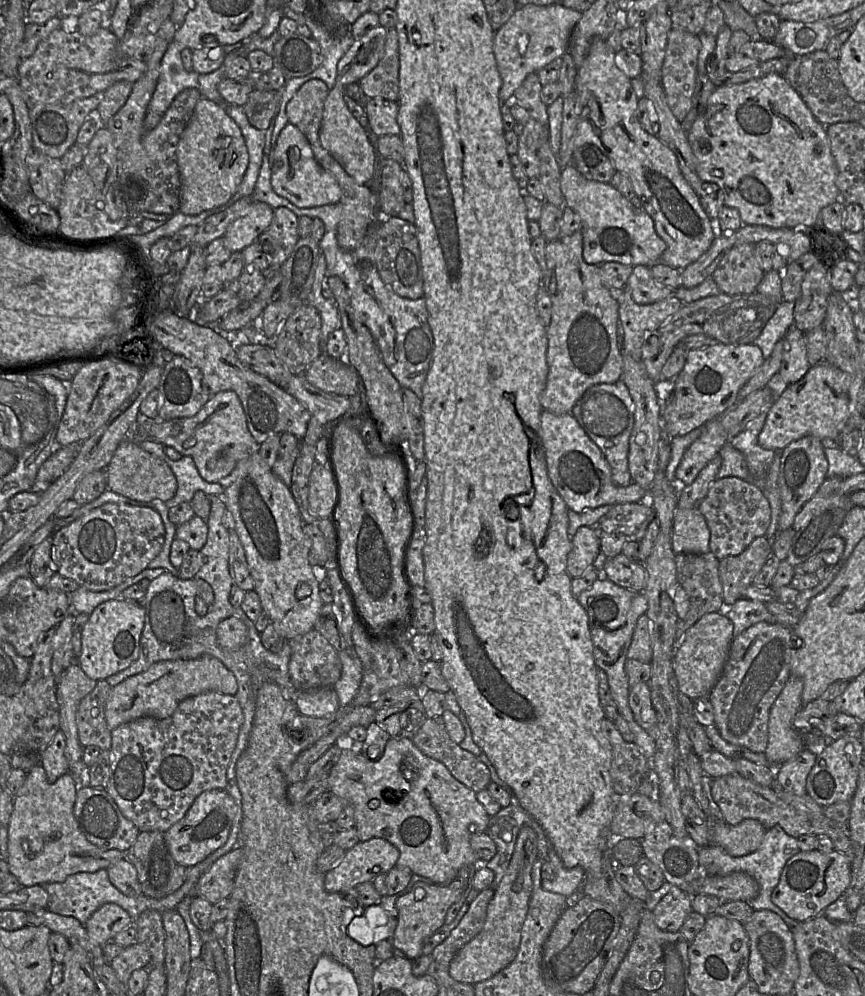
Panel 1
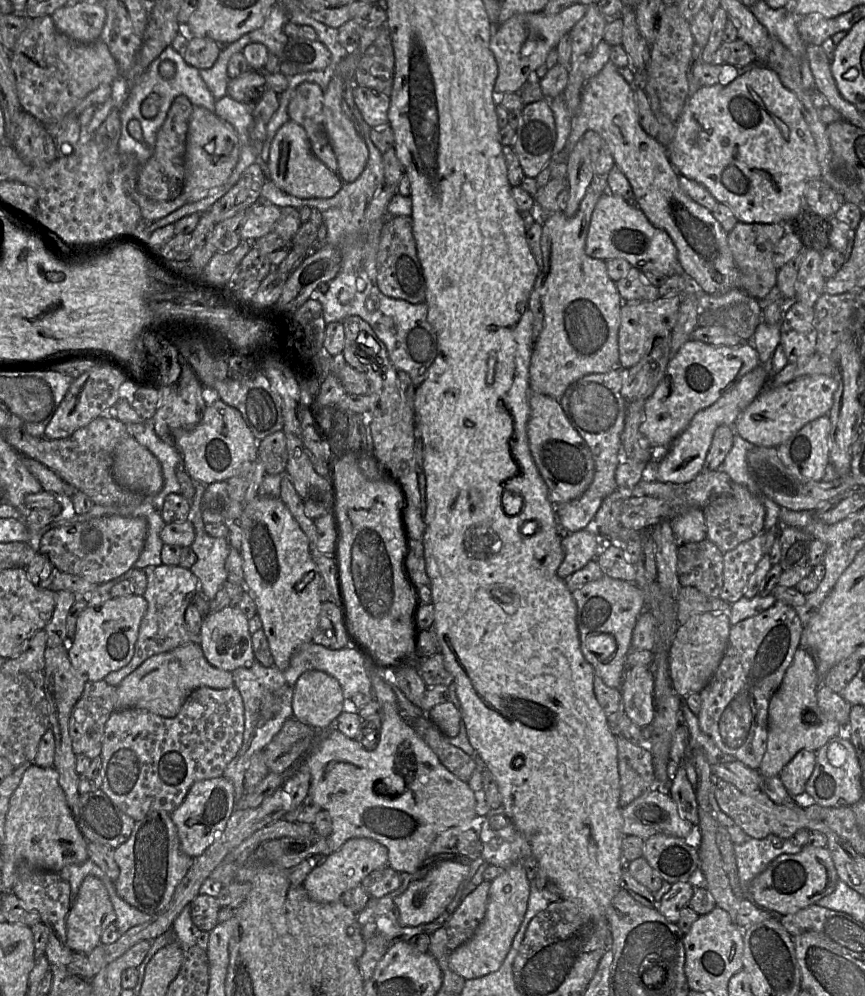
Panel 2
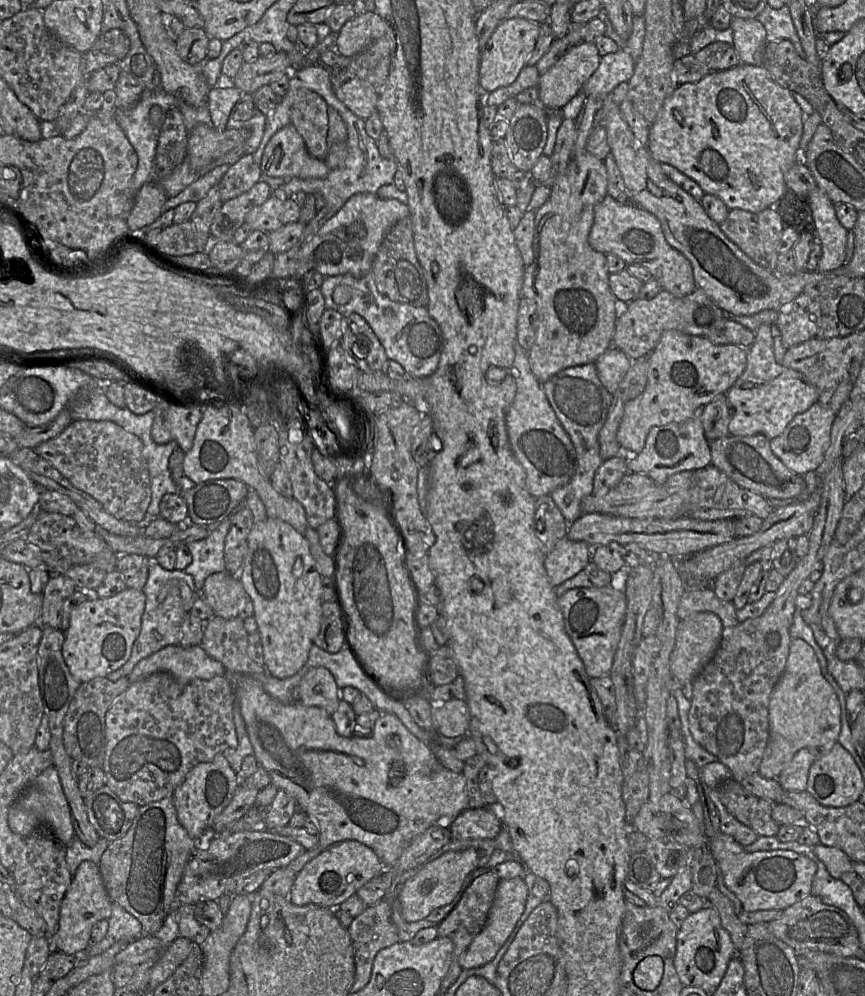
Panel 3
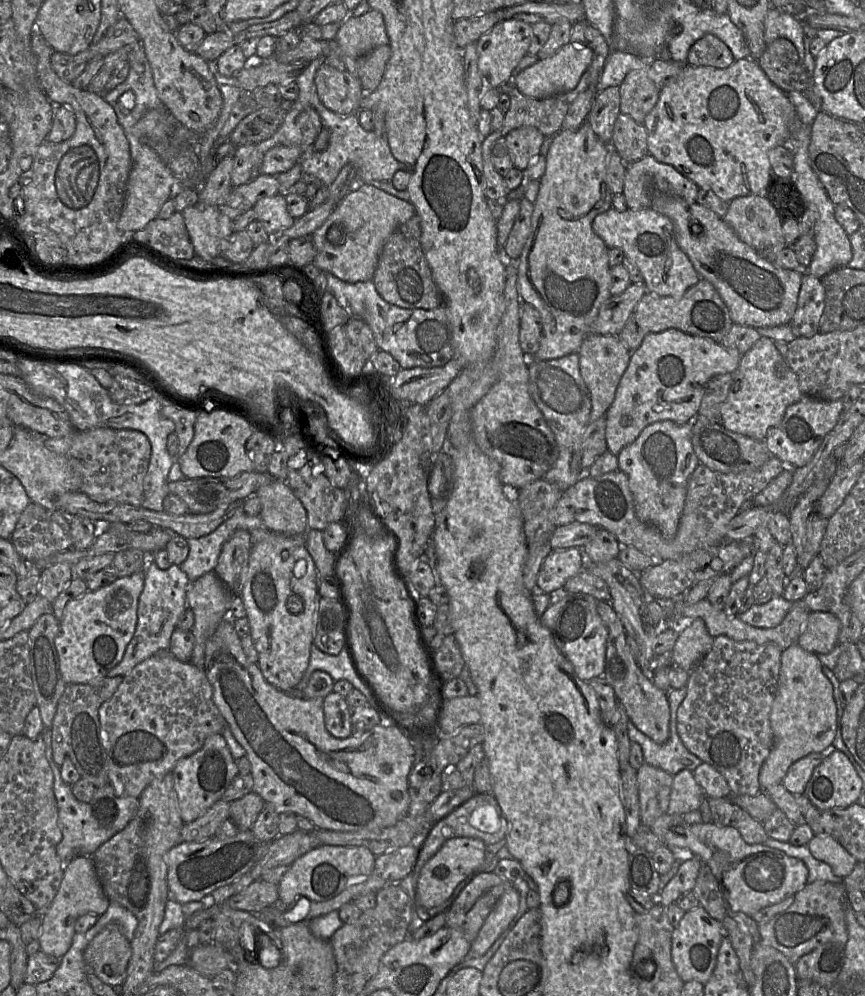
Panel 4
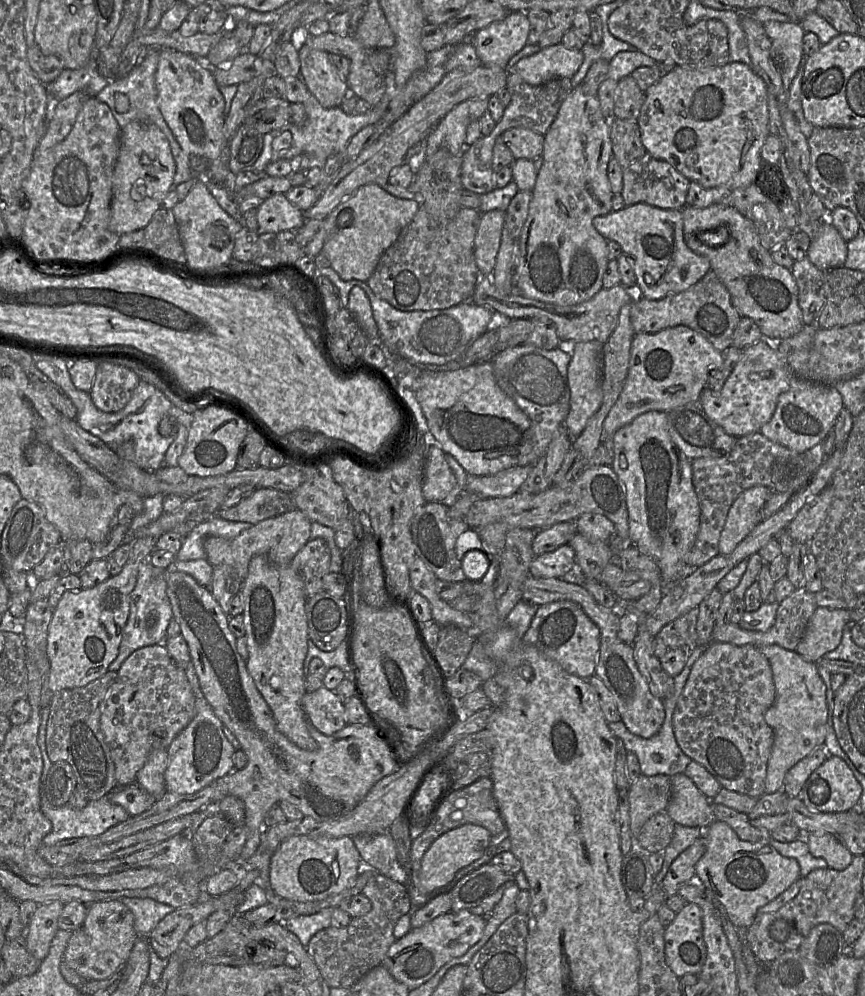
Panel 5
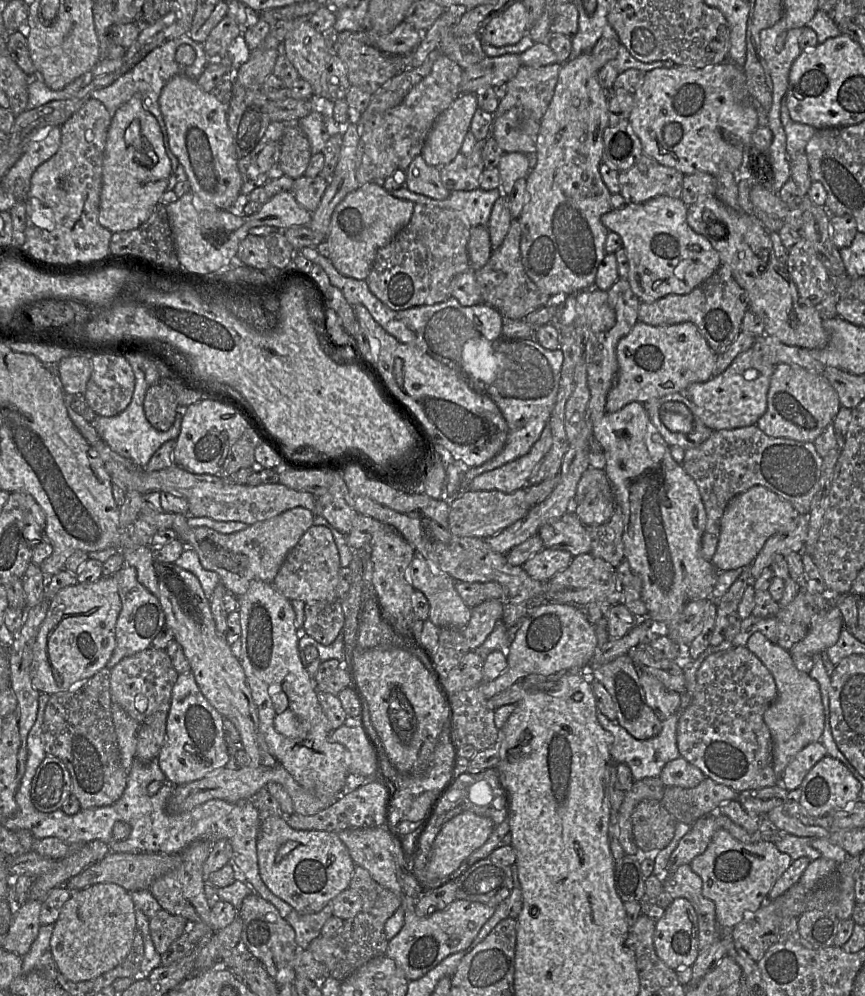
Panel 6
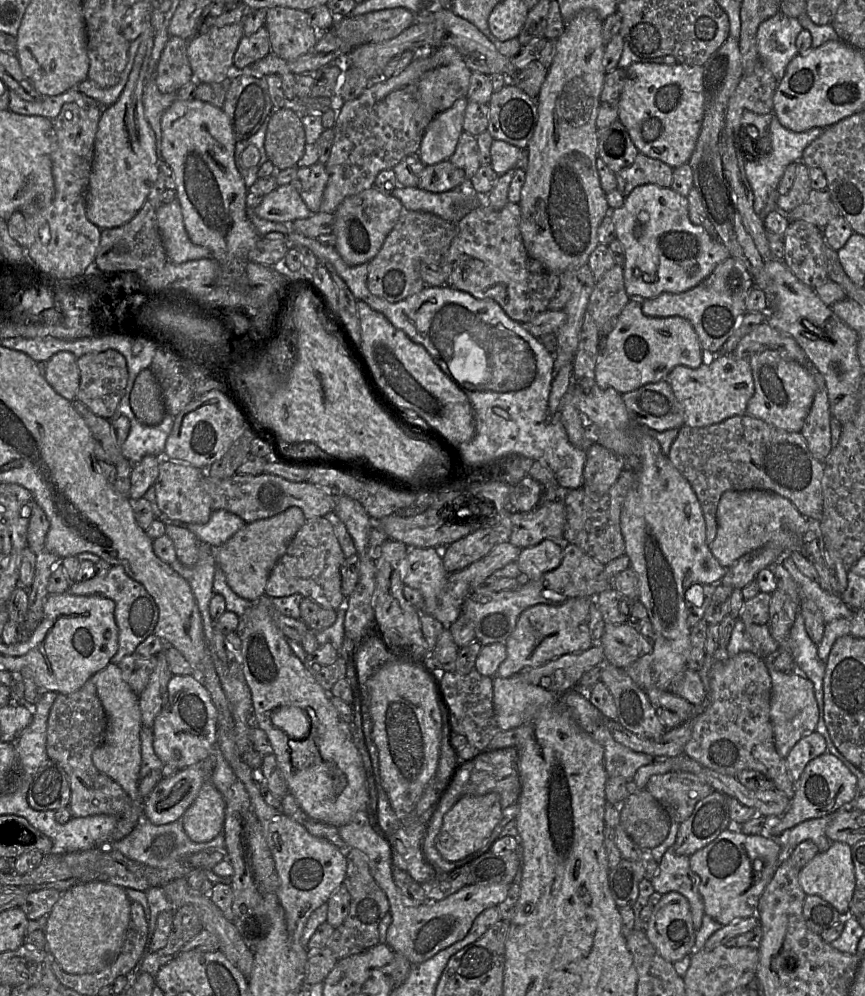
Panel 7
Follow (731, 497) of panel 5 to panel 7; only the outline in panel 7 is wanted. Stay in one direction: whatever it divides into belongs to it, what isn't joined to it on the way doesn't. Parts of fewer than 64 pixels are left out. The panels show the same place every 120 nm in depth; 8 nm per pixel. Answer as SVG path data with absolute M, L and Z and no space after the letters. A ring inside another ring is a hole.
M748 414L733 416L707 427L681 427L667 457L690 482L697 495L704 515L707 545L710 545L716 537L718 503L726 491L772 491L790 500L804 517L812 517L820 521L822 519L824 462L812 455L800 432L777 428Z

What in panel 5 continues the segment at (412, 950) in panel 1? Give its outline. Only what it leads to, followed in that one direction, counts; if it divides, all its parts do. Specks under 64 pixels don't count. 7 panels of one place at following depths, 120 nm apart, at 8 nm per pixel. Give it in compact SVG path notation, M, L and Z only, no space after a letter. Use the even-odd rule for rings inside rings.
M464 824L437 838L425 852L421 861L419 881L422 890L426 893L432 893L448 885L460 869L484 855L490 844L490 838L490 832L476 824Z

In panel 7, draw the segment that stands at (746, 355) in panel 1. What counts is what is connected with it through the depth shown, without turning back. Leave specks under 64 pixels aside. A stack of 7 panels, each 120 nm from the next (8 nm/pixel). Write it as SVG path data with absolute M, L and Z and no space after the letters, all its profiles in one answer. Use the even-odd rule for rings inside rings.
M633 296L605 338L595 380L601 389L612 388L621 395L646 384L666 380L676 366L698 368L703 364L703 348L692 324L680 317L649 317L642 311L643 298Z

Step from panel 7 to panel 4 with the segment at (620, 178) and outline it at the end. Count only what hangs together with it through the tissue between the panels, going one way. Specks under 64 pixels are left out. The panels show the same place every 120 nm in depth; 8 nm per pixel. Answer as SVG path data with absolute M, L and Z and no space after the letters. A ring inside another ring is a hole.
M647 154L643 158L625 163L626 173L623 195L629 209L649 209L654 191L659 191L695 203L699 187L673 166L658 162Z

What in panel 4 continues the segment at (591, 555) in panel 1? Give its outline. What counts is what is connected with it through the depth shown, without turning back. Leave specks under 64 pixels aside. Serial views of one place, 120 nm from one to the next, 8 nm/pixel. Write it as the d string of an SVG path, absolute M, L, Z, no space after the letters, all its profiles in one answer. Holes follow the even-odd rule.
M583 547L552 550L538 572L537 590L552 596L553 602L556 596L561 595L565 582L582 570L582 555L587 556Z

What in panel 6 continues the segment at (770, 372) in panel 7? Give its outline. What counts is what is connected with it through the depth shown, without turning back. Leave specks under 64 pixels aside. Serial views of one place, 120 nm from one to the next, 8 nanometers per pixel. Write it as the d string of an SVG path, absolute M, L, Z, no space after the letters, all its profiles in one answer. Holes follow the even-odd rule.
M795 364L775 366L767 395L767 410L757 426L771 437L789 438L800 442L814 440L830 424L841 408L835 389L822 375Z

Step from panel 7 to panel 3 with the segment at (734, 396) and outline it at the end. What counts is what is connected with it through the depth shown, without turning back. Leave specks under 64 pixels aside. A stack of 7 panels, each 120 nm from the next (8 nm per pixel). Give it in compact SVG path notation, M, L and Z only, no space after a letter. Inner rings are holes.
M762 324L755 331L755 341L747 351L747 365L742 375L727 392L731 436L762 434L773 439L785 430L791 420L818 402L816 387L801 372L785 367L775 359L774 338L777 326Z

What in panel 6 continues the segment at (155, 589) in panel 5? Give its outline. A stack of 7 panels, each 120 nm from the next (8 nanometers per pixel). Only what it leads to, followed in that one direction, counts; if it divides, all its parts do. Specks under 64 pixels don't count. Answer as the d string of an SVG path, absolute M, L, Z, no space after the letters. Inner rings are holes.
M124 565L110 576L117 580L122 603L115 625L115 649L106 664L107 668L112 669L123 658L151 647L152 640L165 624L165 615L157 597L137 580L134 567Z

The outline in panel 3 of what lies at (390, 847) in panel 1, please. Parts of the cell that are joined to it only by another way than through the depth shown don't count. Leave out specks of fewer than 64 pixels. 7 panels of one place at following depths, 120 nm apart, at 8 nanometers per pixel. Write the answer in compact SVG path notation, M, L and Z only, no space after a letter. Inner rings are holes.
M341 841L310 860L296 874L288 900L296 906L314 904L320 907L337 908L383 869L383 862L371 848L358 841Z

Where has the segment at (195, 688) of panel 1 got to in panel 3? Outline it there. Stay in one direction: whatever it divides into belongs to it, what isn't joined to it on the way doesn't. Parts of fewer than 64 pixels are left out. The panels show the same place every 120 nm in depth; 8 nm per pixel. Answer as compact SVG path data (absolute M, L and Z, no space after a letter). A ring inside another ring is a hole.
M168 645L140 660L127 676L129 683L136 682L153 673L167 672L181 685L193 680L209 680L225 676L226 669L211 658L200 645L181 647Z

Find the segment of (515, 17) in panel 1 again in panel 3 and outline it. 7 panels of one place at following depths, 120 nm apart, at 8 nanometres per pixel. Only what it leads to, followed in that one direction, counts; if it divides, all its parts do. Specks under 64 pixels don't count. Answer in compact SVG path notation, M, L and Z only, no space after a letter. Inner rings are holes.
M512 18L502 21L481 51L479 82L485 92L509 87L518 77L522 68L535 48L539 36L540 24L524 18Z

